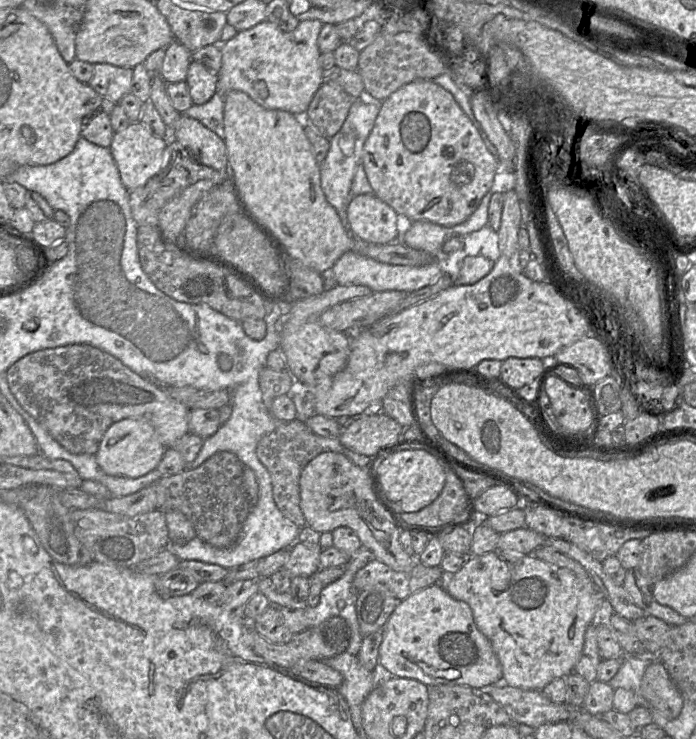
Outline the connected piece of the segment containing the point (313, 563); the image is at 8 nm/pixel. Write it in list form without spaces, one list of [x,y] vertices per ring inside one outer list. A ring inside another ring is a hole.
[[[296,541],[290,547],[290,557],[284,565],[285,569],[291,576],[311,577],[320,570],[319,557],[323,549],[319,545],[305,546]]]

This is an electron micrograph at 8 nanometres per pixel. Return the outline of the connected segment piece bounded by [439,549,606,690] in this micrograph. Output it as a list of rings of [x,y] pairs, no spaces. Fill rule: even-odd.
[[[496,549],[490,553],[466,557],[463,567],[453,575],[445,575],[442,582],[439,583],[450,596],[467,603],[473,613],[474,622],[477,628],[490,641],[492,648],[500,661],[503,672],[502,683],[518,687],[526,690],[542,690],[551,681],[566,676],[574,671],[574,667],[579,660],[583,645],[584,635],[587,627],[592,623],[598,623],[598,619],[606,609],[606,602],[603,600],[599,588],[594,584],[583,584],[572,572],[567,569],[560,568],[553,564],[549,564],[536,558],[533,554],[522,554],[519,552],[507,552],[502,549]]]

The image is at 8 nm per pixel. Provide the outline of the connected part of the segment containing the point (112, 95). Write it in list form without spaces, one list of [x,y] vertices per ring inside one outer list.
[[[112,64],[94,65],[94,75],[88,83],[103,98],[115,103],[132,90],[133,68],[122,68]]]

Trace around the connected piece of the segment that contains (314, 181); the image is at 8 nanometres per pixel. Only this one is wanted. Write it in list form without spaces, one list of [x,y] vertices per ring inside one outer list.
[[[230,91],[224,96],[224,131],[225,131],[225,145],[228,155],[228,169],[230,171],[232,183],[234,188],[239,192],[239,198],[241,202],[246,206],[250,214],[252,214],[266,230],[266,232],[273,238],[273,240],[283,249],[285,256],[290,259],[297,260],[304,266],[313,269],[319,273],[324,273],[330,270],[334,263],[348,251],[354,251],[366,257],[372,258],[378,262],[391,264],[391,265],[404,265],[404,266],[424,266],[432,262],[432,256],[424,251],[413,249],[408,247],[404,243],[392,242],[384,245],[377,245],[364,242],[363,240],[355,237],[349,230],[343,225],[337,211],[327,201],[325,194],[321,188],[320,178],[320,164],[317,163],[313,152],[312,145],[309,142],[305,131],[304,121],[301,117],[293,115],[283,110],[268,110],[257,104],[246,93],[241,91]]]

